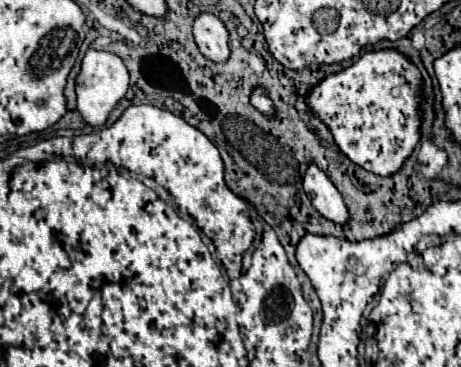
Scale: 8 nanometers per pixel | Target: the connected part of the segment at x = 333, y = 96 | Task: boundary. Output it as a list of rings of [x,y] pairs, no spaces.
[[[378,50],[338,74],[326,76],[306,98],[308,106],[328,124],[338,148],[358,166],[388,176],[396,172],[418,144],[418,104],[422,76],[396,50]]]

